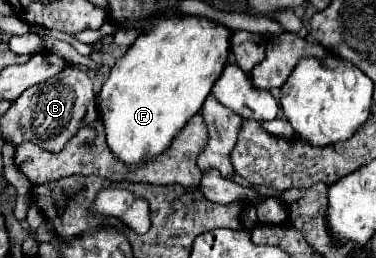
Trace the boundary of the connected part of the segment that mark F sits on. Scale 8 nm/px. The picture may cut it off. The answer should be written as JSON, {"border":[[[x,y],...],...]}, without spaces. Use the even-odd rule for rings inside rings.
{"border":[[[185,16],[181,20],[159,18],[149,32],[139,34],[133,46],[115,62],[109,80],[97,96],[99,118],[103,120],[109,150],[127,166],[139,166],[163,154],[171,146],[175,134],[201,110],[205,98],[211,94],[229,54],[229,30],[207,18]]]}

